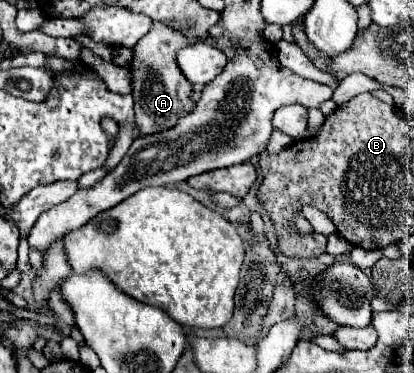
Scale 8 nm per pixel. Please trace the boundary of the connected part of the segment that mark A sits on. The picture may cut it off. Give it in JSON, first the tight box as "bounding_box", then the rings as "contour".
{"bounding_box":[131,22,193,136],"contour":[[[153,22],[153,28],[133,48],[135,58],[131,64],[131,88],[135,98],[137,126],[145,136],[161,132],[157,130],[159,126],[165,128],[175,126],[177,120],[193,108],[193,102],[189,100],[191,82],[185,76],[181,78],[181,70],[175,62],[175,52],[179,48],[185,48],[187,44],[189,42],[185,40],[185,36],[181,36],[177,30],[161,22]]]}

